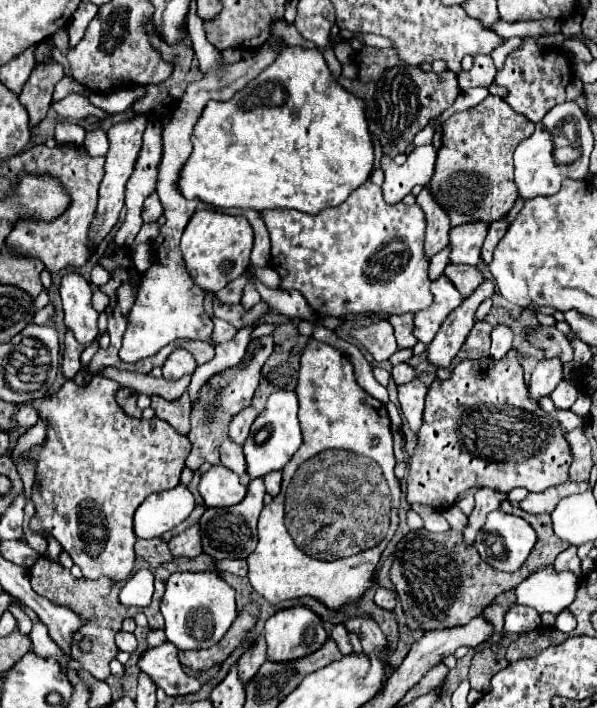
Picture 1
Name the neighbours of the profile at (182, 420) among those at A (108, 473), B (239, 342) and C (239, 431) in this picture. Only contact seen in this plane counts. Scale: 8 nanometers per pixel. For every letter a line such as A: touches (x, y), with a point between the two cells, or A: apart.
A: touches (170, 425)
B: touches (189, 398)
C: apart

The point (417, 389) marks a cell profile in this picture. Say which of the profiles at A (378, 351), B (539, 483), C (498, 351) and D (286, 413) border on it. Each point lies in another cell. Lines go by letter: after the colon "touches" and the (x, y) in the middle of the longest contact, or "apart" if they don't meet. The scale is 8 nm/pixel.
A: apart
B: touches (423, 411)
C: apart
D: apart

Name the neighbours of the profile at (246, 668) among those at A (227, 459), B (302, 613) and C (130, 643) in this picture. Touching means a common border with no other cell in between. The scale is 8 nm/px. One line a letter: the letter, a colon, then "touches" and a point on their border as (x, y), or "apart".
A: apart
B: touches (265, 645)
C: apart

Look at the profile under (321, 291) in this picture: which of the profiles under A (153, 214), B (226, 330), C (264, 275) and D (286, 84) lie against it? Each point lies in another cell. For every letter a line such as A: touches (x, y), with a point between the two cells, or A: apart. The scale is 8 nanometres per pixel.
A: apart
B: apart
C: touches (277, 275)
D: touches (321, 210)

